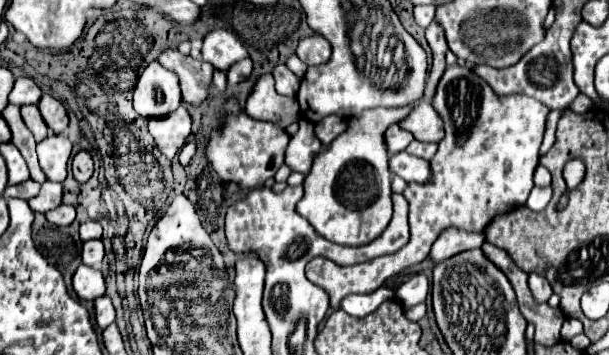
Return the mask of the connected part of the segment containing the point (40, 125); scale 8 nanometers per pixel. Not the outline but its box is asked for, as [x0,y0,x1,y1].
[21,105,47,141]

